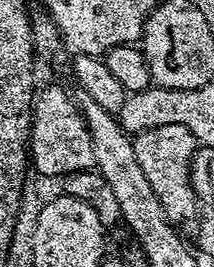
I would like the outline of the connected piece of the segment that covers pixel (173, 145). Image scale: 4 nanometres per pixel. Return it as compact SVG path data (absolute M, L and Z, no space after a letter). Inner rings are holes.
M158 125L135 136L132 148L134 157L138 157L138 165L142 165L142 173L146 173L146 181L150 181L150 189L154 189L169 223L181 225L187 219L197 218L198 204L192 188L192 158L198 150L194 133L190 133L186 125Z

